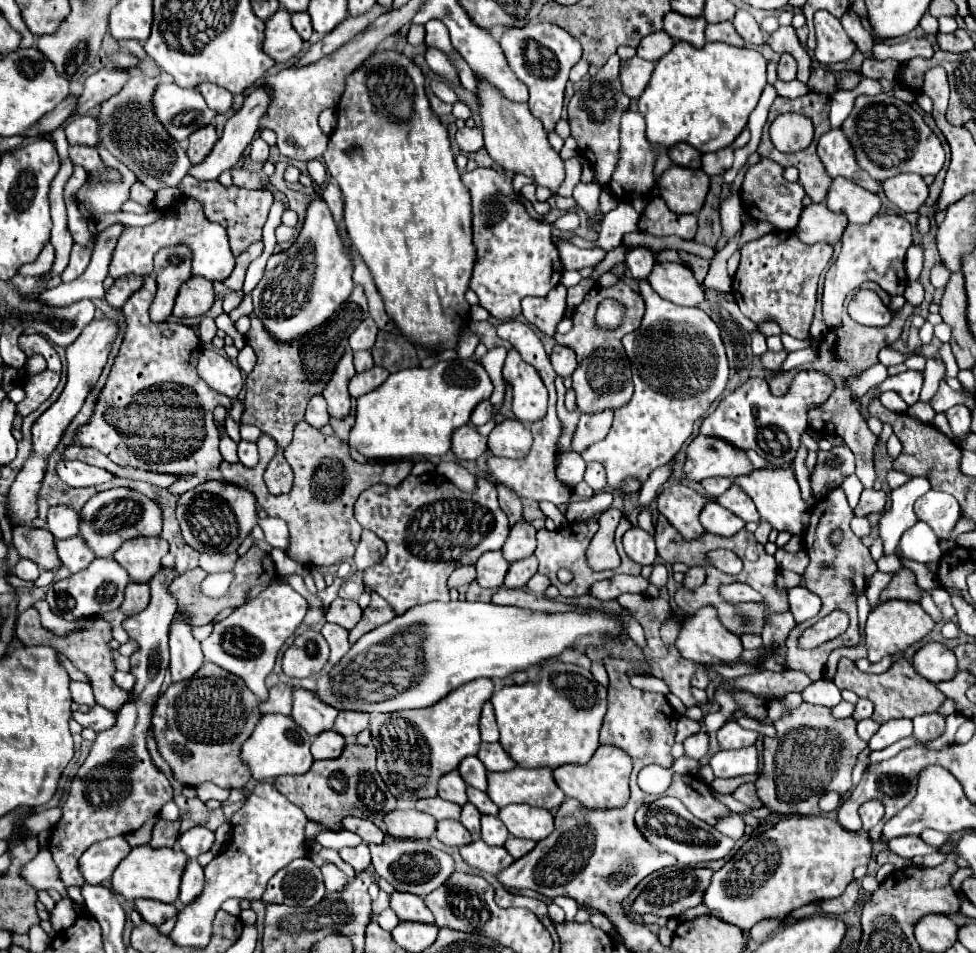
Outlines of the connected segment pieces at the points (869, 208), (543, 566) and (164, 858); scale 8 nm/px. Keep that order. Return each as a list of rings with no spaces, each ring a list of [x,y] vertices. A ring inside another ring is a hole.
[[[835,177],[825,205],[831,211],[845,213],[849,223],[869,223],[879,213],[881,199],[879,195],[873,195],[867,189],[855,185],[853,181]]]
[[[623,515],[615,534],[616,548],[621,559],[623,559],[621,567],[619,567],[619,569],[613,569],[613,571],[601,571],[601,573],[595,573],[595,571],[587,565],[587,559],[585,559],[585,549],[587,549],[591,537],[593,537],[595,531],[597,531],[597,521],[595,521],[595,519],[591,519],[591,521],[581,521],[581,523],[569,523],[569,525],[565,525],[565,527],[555,529],[555,531],[547,531],[547,529],[537,531],[535,557],[539,559],[539,573],[547,575],[547,577],[551,579],[551,583],[559,589],[559,593],[561,593],[563,597],[579,597],[579,595],[585,595],[585,593],[589,591],[589,587],[591,587],[595,581],[611,579],[611,577],[617,575],[617,573],[639,575],[639,573],[641,573],[641,567],[635,565],[635,563],[627,557],[627,553],[621,549],[621,537],[623,537],[623,533],[625,533],[629,527],[631,527],[631,523],[629,523],[629,519]],[[561,567],[565,567],[565,569],[569,569],[569,571],[573,573],[573,581],[567,583],[567,585],[557,579],[557,571],[559,571]]]
[[[143,845],[143,847],[135,847],[131,849],[131,853],[127,855],[127,859],[123,859],[119,863],[119,867],[113,873],[113,891],[123,895],[125,899],[155,899],[161,903],[175,903],[179,897],[179,885],[181,885],[181,875],[183,869],[187,865],[189,857],[181,851],[181,849],[173,849],[173,847],[161,847],[161,849],[153,849],[151,845]]]

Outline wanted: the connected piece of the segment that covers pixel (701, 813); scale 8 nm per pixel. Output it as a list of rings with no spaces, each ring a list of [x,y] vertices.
[[[675,773],[675,775],[673,775],[673,781],[671,781],[671,787],[669,787],[663,795],[673,795],[673,797],[681,799],[683,805],[685,805],[697,819],[705,821],[707,825],[715,825],[719,819],[727,817],[727,813],[729,813],[729,809],[711,795],[711,789],[709,789],[697,775],[677,775],[677,773]]]

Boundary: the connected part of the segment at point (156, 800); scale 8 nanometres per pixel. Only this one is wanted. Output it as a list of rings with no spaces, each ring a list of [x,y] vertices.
[[[163,569],[155,573],[155,577],[151,577],[149,587],[149,607],[139,615],[125,617],[123,621],[123,629],[129,633],[131,639],[139,643],[139,651],[131,655],[131,673],[137,677],[135,689],[131,691],[133,697],[117,713],[115,727],[107,729],[95,739],[87,761],[81,765],[77,777],[71,783],[69,799],[61,807],[63,817],[51,831],[49,851],[53,853],[53,861],[59,867],[65,887],[83,887],[85,879],[77,869],[77,861],[83,851],[87,851],[97,841],[137,831],[173,797],[171,783],[151,763],[145,747],[145,735],[151,729],[151,711],[157,701],[165,671],[169,667],[167,633],[177,613],[177,599],[169,593],[167,575]]]

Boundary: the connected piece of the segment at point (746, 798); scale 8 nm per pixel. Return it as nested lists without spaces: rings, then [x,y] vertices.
[[[745,783],[745,785],[737,787],[735,793],[733,793],[733,797],[735,797],[737,801],[745,803],[745,805],[751,807],[751,809],[759,809],[759,807],[763,805],[761,799],[757,797],[757,793],[755,793],[755,785],[753,785],[753,783]]]

